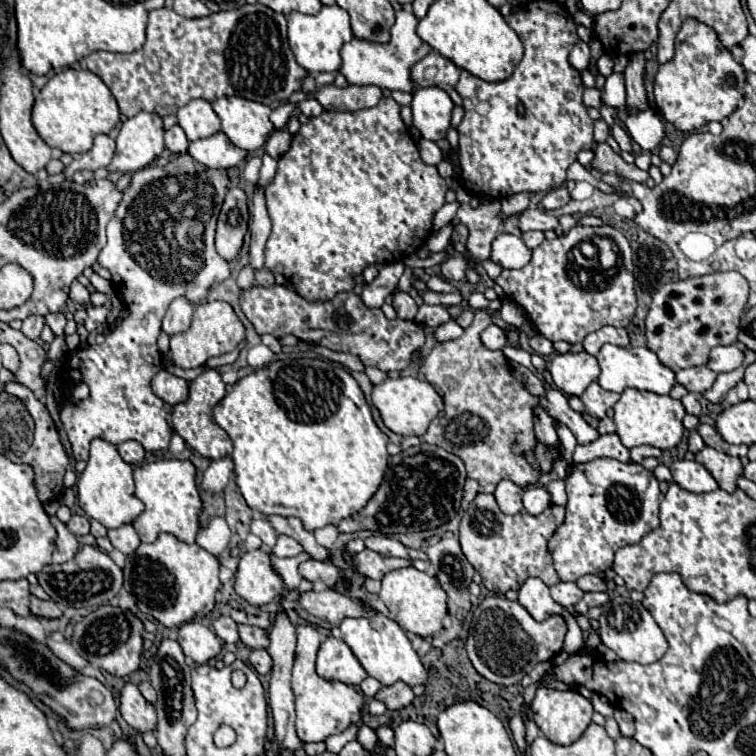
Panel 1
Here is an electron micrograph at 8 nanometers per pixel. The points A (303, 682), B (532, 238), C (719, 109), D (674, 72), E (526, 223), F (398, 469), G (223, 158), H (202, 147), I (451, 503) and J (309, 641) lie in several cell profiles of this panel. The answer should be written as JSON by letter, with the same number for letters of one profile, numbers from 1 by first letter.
{"A":1,"B":2,"C":3,"D":3,"E":4,"F":5,"G":6,"H":6,"I":5,"J":1}

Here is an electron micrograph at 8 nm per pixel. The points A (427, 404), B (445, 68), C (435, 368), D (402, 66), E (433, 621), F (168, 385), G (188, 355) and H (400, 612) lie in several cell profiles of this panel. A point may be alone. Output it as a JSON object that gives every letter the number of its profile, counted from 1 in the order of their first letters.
{"A":1,"B":2,"C":3,"D":4,"E":5,"F":6,"G":7,"H":5}

